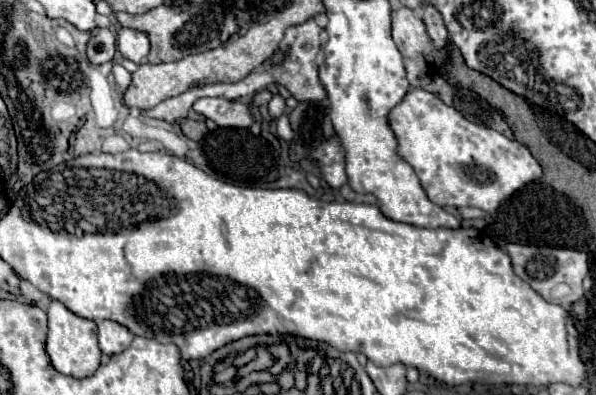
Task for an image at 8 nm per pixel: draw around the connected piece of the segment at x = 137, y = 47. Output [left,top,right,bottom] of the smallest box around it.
[117,29,149,63]

